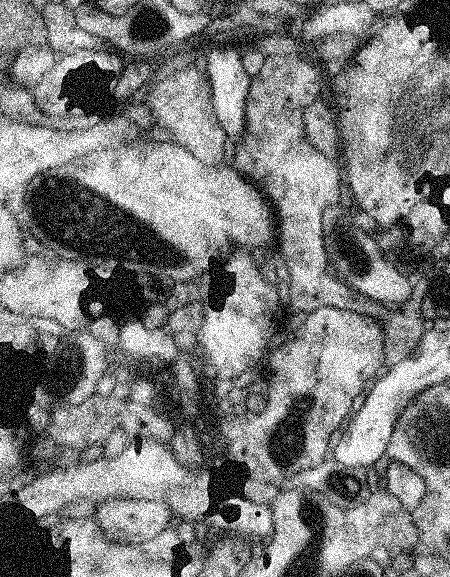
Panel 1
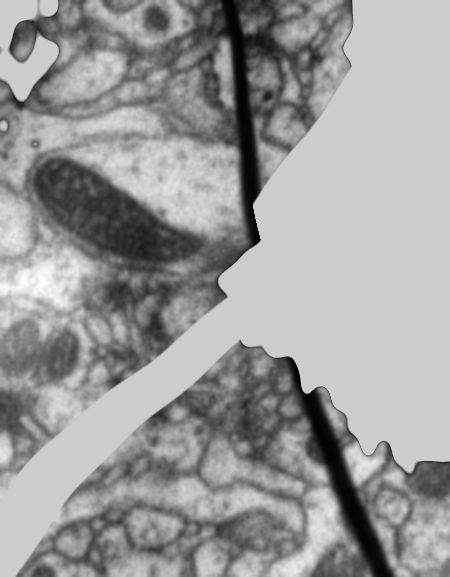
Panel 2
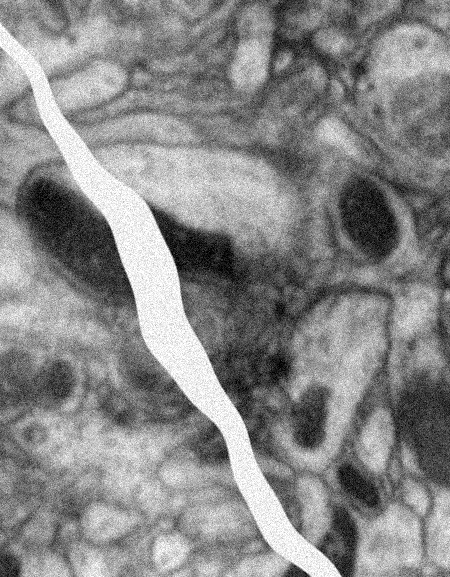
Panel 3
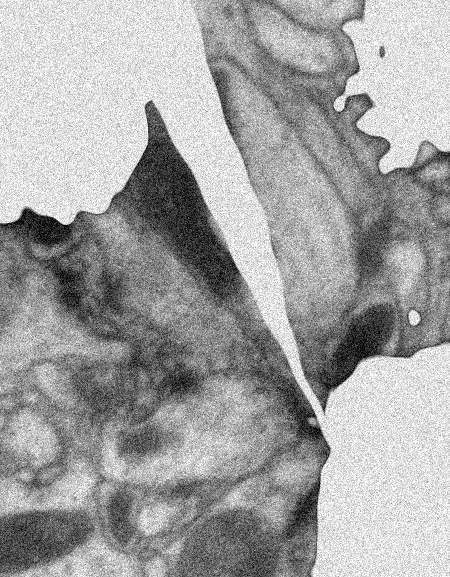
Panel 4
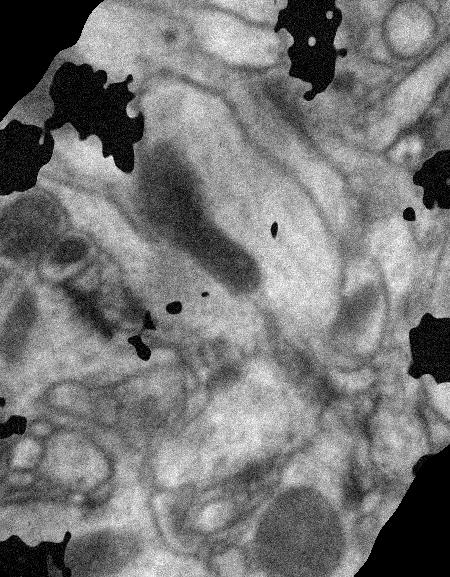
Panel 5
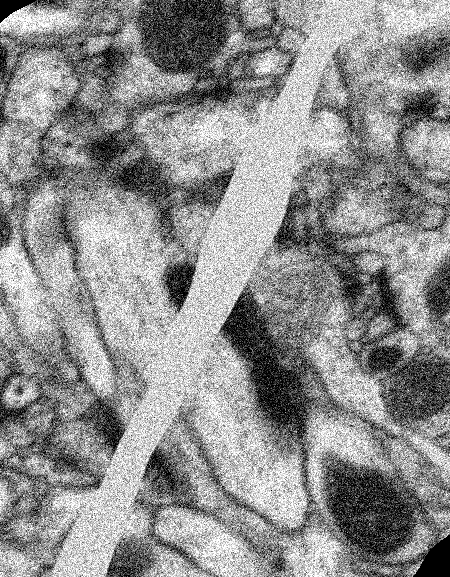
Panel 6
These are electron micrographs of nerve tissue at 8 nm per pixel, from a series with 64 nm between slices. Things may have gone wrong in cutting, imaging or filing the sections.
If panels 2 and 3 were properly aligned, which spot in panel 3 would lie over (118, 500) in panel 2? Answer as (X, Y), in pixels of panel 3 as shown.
(78, 494)

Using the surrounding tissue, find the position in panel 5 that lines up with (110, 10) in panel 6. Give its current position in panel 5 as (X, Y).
(369, 539)

